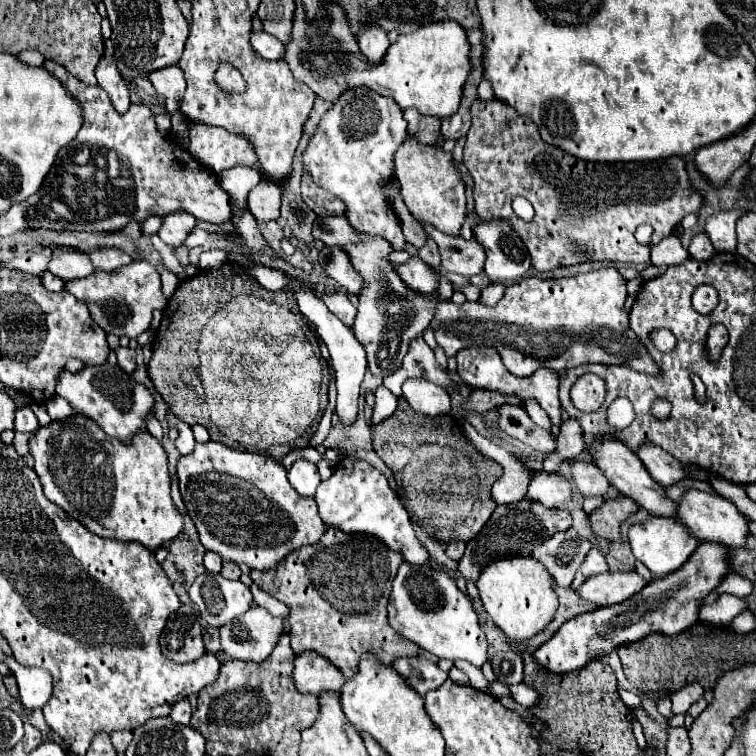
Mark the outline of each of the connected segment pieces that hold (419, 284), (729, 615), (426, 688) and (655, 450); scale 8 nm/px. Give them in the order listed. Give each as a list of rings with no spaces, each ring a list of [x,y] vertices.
[[[409,258],[407,262],[399,264],[397,272],[401,274],[401,278],[405,278],[405,282],[409,282],[409,286],[413,286],[413,290],[421,290],[427,294],[435,292],[437,288],[437,274],[419,258]]]
[[[723,594],[723,596],[719,596],[713,604],[709,604],[709,606],[703,608],[701,620],[703,620],[703,622],[709,622],[709,624],[727,624],[727,622],[731,622],[739,612],[743,612],[743,610],[747,610],[747,608],[749,608],[749,604],[747,604],[743,598]]]
[[[421,656],[401,658],[393,666],[409,682],[409,686],[415,688],[421,696],[425,696],[431,690],[437,690],[449,678],[437,664],[433,664]]]
[[[643,442],[637,450],[637,456],[645,464],[651,478],[661,486],[673,486],[687,478],[681,462],[677,462],[671,454],[667,454],[661,446],[655,446],[653,442]]]

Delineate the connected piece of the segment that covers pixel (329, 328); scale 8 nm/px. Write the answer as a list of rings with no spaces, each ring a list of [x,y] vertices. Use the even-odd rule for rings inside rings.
[[[287,274],[287,284],[285,288],[287,292],[295,294],[297,306],[303,312],[303,316],[307,316],[315,326],[319,336],[325,340],[331,358],[333,358],[333,366],[335,366],[335,374],[337,374],[337,416],[339,422],[343,426],[351,426],[357,420],[357,412],[359,412],[359,392],[361,392],[361,380],[367,368],[367,358],[365,358],[365,350],[363,346],[357,342],[355,334],[351,328],[347,328],[333,312],[329,312],[329,308],[323,304],[323,300],[315,294],[315,290],[311,288],[311,284],[307,284],[305,280],[295,278],[293,274]]]

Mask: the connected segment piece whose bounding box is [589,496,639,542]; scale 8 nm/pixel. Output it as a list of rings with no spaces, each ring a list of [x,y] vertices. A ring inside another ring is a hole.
[[[617,496],[617,498],[605,500],[601,508],[591,512],[591,516],[589,516],[591,528],[595,534],[599,534],[611,542],[617,542],[619,540],[619,524],[627,516],[637,512],[637,508],[639,506],[627,496]]]

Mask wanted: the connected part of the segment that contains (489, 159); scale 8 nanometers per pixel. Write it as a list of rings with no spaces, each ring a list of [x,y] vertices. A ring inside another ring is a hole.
[[[497,98],[489,102],[475,100],[471,104],[471,120],[473,124],[467,132],[463,162],[475,182],[473,188],[475,212],[483,220],[489,218],[507,220],[525,242],[533,258],[533,268],[537,272],[549,272],[559,266],[581,264],[585,260],[647,264],[651,244],[657,244],[665,236],[673,234],[673,230],[681,224],[681,220],[687,214],[699,212],[701,208],[701,196],[691,188],[687,180],[685,160],[679,156],[653,162],[617,162],[617,164],[577,160],[571,154],[563,152],[561,148],[543,142],[537,132],[537,126],[529,118],[517,114],[511,106],[507,106]],[[515,196],[525,196],[529,202],[533,202],[535,218],[531,222],[525,222],[519,216],[515,216],[511,208],[511,200]],[[645,222],[653,226],[651,244],[639,244],[635,240],[637,226]]]

